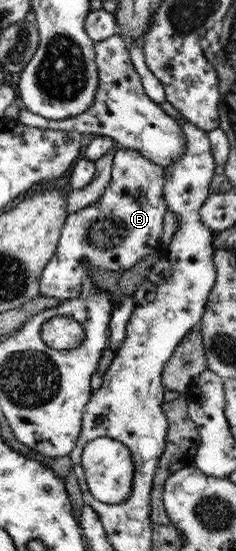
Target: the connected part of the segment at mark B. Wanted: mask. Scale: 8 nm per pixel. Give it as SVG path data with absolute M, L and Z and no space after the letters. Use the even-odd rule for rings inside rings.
M118 149L113 158L110 184L104 189L100 198L77 210L67 217L62 226L58 249L48 261L39 278L40 295L66 300L68 298L90 298L99 293L94 284L90 270L112 270L123 273L140 262L146 254L158 247L164 232L164 214L168 210L164 196L164 169L144 158L139 152Z

